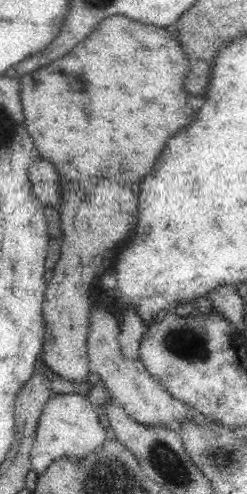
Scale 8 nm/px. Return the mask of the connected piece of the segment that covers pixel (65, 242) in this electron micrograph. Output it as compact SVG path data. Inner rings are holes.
M112 16L100 22L86 40L62 58L19 78L24 126L37 156L50 160L62 176L63 201L59 208L62 248L59 261L52 268L53 277L47 282L43 302L45 340L41 353L48 370L68 382L88 382L87 334L94 308L90 286L96 278L96 270L106 252L134 234L144 176L156 164L164 144L194 120L194 112L188 106L188 94L184 92L189 60L178 44L176 36L168 34L167 29L145 25L126 16Z

